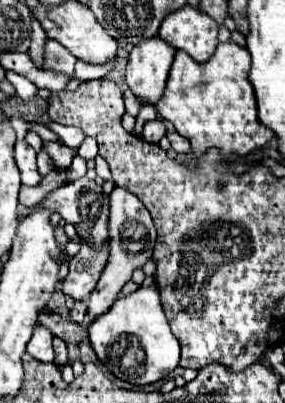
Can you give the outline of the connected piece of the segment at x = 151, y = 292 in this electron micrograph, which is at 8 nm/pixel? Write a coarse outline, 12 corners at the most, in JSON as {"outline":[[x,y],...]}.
{"outline":[[154,286],[88,326],[98,360],[136,386],[166,378],[180,344]]}

